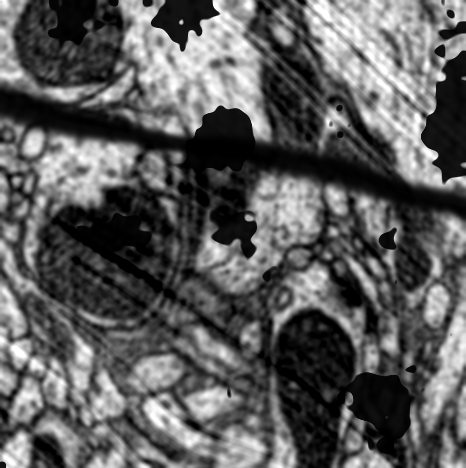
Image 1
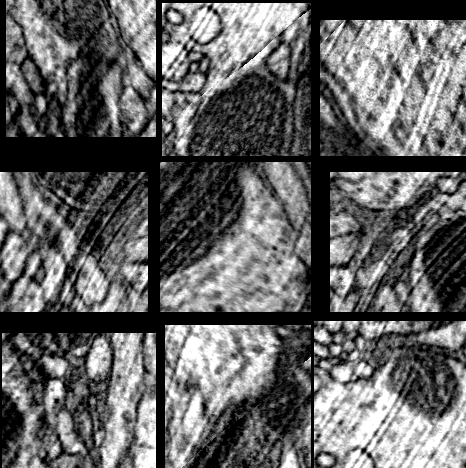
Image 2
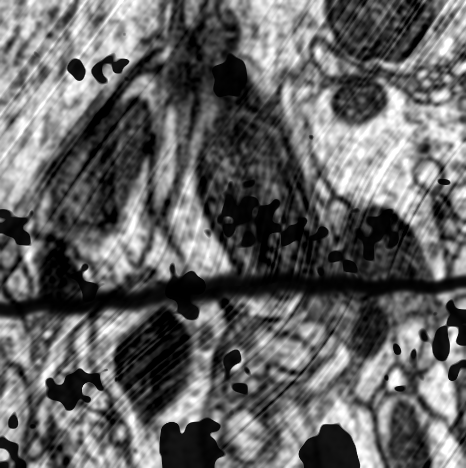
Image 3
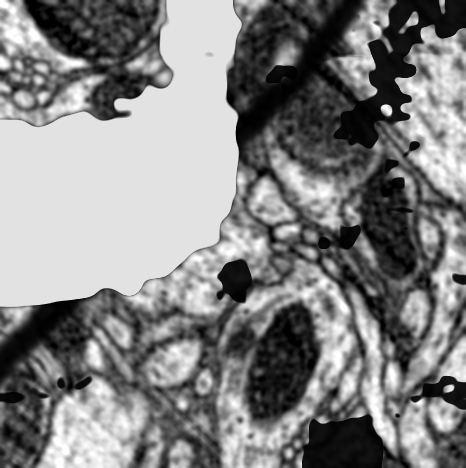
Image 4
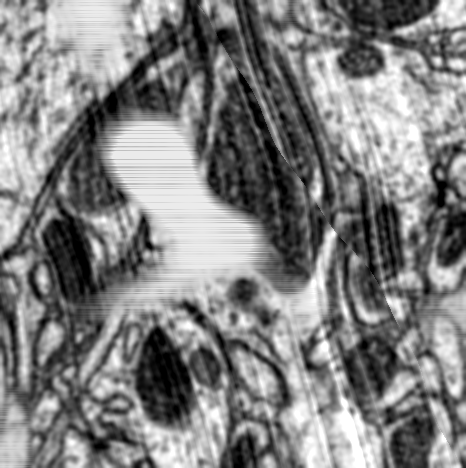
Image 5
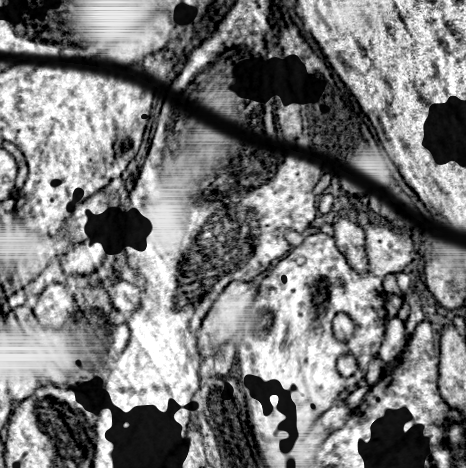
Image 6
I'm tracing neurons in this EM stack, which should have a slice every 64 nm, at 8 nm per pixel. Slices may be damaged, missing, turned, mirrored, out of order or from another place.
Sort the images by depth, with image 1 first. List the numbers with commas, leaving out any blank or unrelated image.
1, 2, 3, 4, 5, 6

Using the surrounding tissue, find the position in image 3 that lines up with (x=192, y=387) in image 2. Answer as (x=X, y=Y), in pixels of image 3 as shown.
(x=289, y=95)

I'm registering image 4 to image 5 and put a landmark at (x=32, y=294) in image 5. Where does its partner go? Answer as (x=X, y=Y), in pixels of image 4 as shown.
(x=441, y=253)

